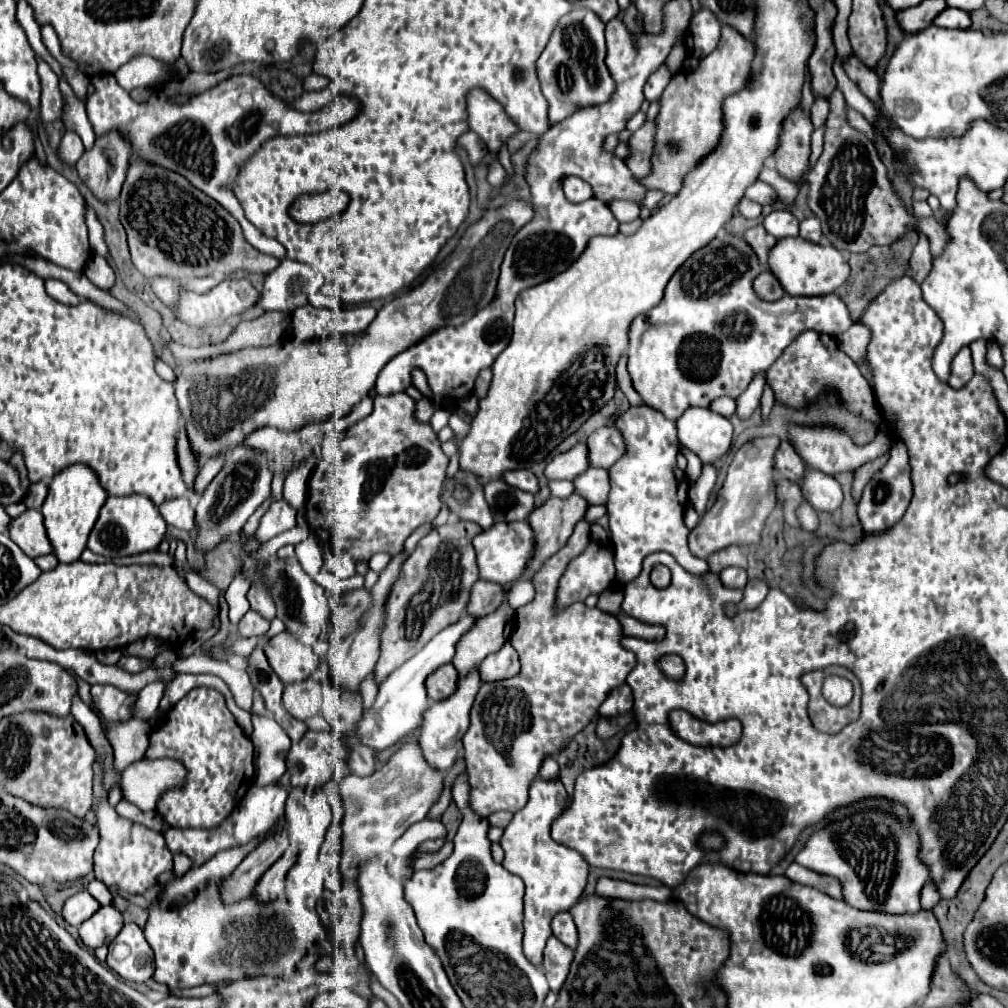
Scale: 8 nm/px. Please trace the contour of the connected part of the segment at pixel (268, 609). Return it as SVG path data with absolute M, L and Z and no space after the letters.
M251 585L249 593L247 593L247 599L251 603L251 611L259 613L267 621L273 621L275 605L271 605L271 597L267 597L267 593L263 593L263 589L259 589L259 585Z

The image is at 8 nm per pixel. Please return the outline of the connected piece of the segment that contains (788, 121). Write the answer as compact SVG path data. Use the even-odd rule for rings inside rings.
M799 103L783 121L783 129L779 135L779 145L775 151L775 167L777 171L791 179L799 181L807 169L809 155L811 155L811 113L803 109Z

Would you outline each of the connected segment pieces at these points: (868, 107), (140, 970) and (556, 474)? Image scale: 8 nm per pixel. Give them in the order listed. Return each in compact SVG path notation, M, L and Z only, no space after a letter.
M835 59L833 63L833 73L835 73L835 79L837 79L837 89L843 93L847 105L851 105L853 109L859 109L867 121L877 121L875 117L875 105L871 101L867 101L867 97L863 97L863 93L859 91L859 87L847 77L847 73L843 71L843 65L839 65L841 61Z
M127 923L121 929L111 941L107 965L131 983L147 983L153 977L153 953L141 927Z
M577 443L573 449L569 449L567 453L557 455L555 459L551 459L551 463L545 469L547 479L575 479L581 473L585 473L589 469L589 457L587 457L587 443Z

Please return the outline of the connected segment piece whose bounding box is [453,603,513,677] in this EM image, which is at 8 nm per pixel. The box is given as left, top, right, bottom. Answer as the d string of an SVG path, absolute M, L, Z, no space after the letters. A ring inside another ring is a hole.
M503 603L501 609L497 609L497 613L479 619L479 625L475 625L475 629L471 629L467 637L463 637L453 661L453 667L459 671L459 677L465 677L471 671L475 671L487 655L503 647L505 643L503 627L505 627L505 619L511 613L513 609L507 603Z

